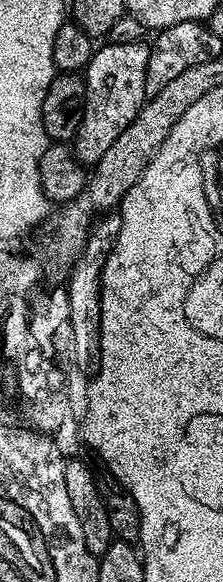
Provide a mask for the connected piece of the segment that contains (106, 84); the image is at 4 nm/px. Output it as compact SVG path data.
M102 43L97 46L84 70L86 106L84 119L80 119L78 134L73 139L74 154L83 165L93 166L112 147L112 143L136 119L148 98L144 91L150 45L136 43Z

